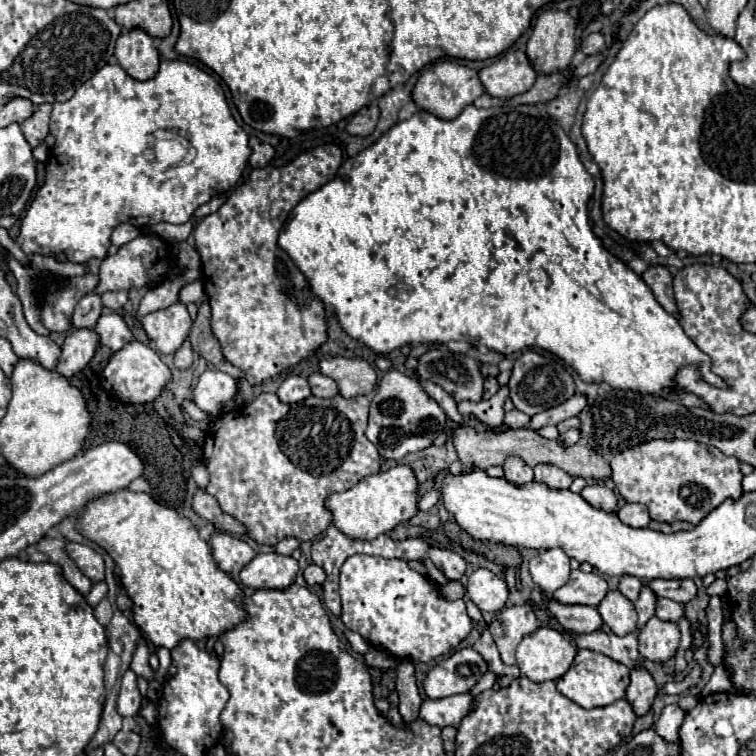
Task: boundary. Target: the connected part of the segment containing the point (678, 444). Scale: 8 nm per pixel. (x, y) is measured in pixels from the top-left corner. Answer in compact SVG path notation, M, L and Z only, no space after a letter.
M649 440L615 454L609 464L613 468L613 484L621 496L627 502L645 504L653 520L667 524L675 520L699 524L721 502L727 498L739 500L743 494L739 460L695 440Z

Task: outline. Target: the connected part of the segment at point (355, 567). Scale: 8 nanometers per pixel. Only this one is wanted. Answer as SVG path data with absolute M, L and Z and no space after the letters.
M355 554L345 560L339 574L343 624L361 634L369 644L387 648L401 660L429 662L455 648L473 628L465 602L441 598L435 584L407 566L405 560Z

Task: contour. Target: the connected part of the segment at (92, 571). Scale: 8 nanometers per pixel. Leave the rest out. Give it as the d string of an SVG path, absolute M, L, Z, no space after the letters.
M67 542L65 544L65 552L67 556L77 564L77 568L95 584L101 582L105 578L105 564L101 554L97 554L93 548L89 548L87 544L75 544L75 542Z

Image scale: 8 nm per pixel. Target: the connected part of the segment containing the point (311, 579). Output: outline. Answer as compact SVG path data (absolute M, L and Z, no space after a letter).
M309 564L307 568L305 568L305 580L307 580L307 584L309 586L313 586L313 584L321 584L327 576L325 576L325 572L317 566L317 564Z

